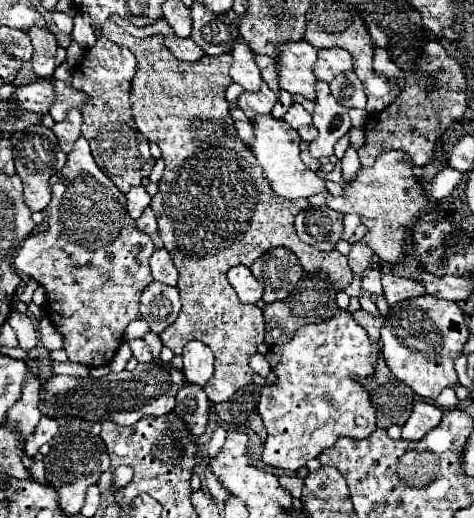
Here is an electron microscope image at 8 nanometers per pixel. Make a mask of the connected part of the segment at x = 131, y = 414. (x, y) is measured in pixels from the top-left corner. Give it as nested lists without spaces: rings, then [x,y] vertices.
[[[149,362],[137,364],[135,370],[109,372],[107,376],[93,378],[75,378],[75,376],[53,376],[41,384],[39,392],[39,410],[43,416],[59,418],[81,418],[89,422],[111,420],[119,426],[131,426],[143,416],[163,416],[169,414],[175,406],[175,394],[185,384],[183,372],[171,364]]]

